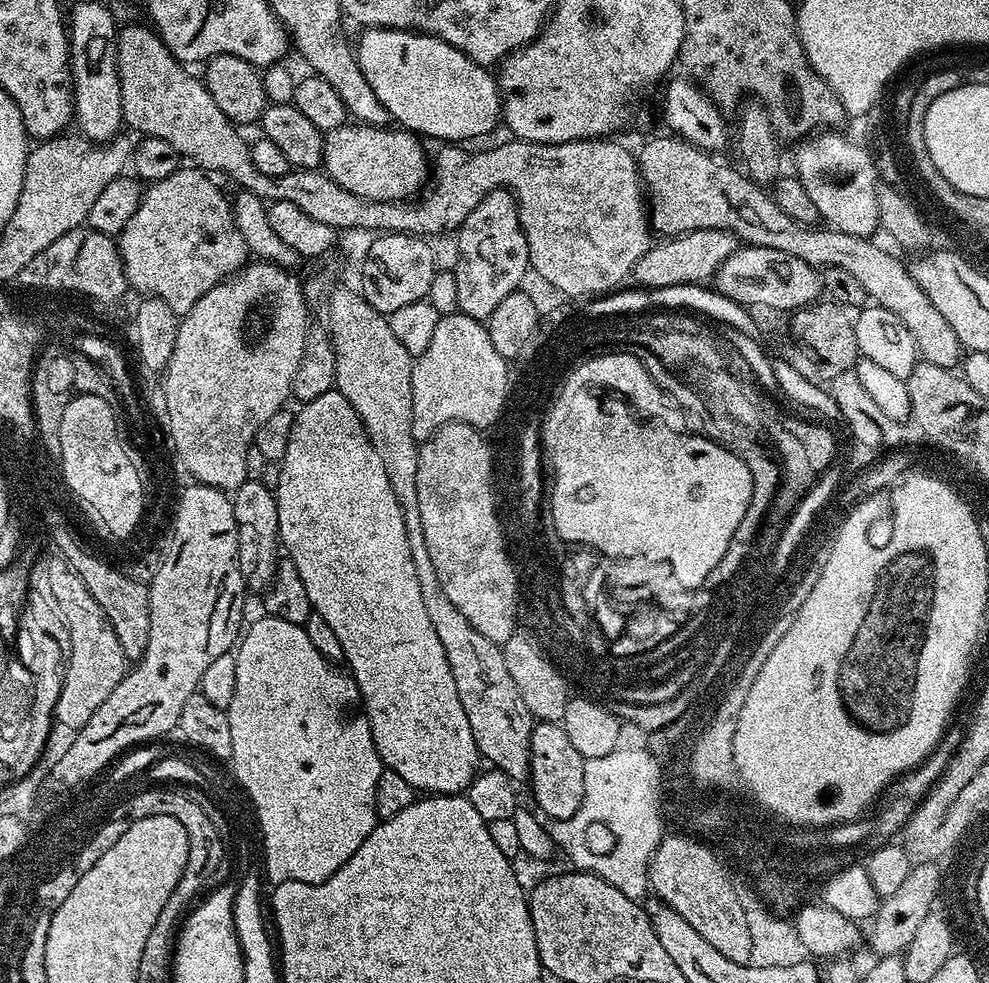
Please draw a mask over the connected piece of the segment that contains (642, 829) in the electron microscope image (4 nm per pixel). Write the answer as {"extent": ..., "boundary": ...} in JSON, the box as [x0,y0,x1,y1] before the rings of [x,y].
{"extent":[550,746,666,900],"boundary":[[[621,746],[602,758],[585,760],[586,790],[582,794],[582,806],[574,810],[570,819],[553,820],[550,824],[555,845],[559,849],[564,848],[565,854],[576,863],[573,865],[579,871],[592,872],[598,878],[610,882],[610,886],[618,886],[618,890],[622,890],[622,894],[626,894],[631,900],[640,900],[644,895],[649,895],[648,862],[656,853],[656,847],[666,832],[665,817],[656,810],[656,767],[643,747]]]}

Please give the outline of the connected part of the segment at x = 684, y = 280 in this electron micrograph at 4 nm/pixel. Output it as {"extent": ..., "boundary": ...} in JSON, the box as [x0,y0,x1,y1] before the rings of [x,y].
{"extent":[631,228,738,290],"boundary":[[[703,228],[693,232],[685,232],[683,235],[664,238],[661,244],[653,243],[638,258],[638,262],[632,267],[631,279],[637,280],[639,287],[645,290],[658,289],[660,287],[678,286],[679,284],[699,284],[711,281],[717,269],[734,254],[738,247],[738,241],[731,232]]]}

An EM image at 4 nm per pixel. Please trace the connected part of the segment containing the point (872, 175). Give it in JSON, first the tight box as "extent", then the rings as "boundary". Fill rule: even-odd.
{"extent":[794,131,880,237],"boundary":[[[821,131],[797,147],[801,148],[796,152],[794,175],[802,182],[806,194],[810,194],[814,206],[818,206],[820,220],[827,227],[837,228],[842,234],[875,237],[880,228],[876,163],[863,143],[855,144],[836,132],[839,131]]]}

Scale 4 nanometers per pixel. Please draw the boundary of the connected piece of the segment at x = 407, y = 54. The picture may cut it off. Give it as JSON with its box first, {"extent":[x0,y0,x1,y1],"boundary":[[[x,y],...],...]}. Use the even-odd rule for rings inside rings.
{"extent":[354,28,501,142],"boundary":[[[364,28],[361,33],[360,45],[357,43],[354,48],[356,60],[360,64],[362,74],[366,74],[366,82],[370,82],[370,90],[374,90],[374,94],[378,94],[378,102],[382,102],[382,106],[386,106],[389,117],[399,127],[421,138],[433,136],[436,140],[444,140],[440,142],[464,142],[460,140],[472,140],[475,136],[484,136],[487,132],[495,130],[496,123],[498,125],[501,123],[500,87],[496,85],[495,75],[485,65],[476,64],[462,50],[450,46],[450,42],[442,42],[442,38],[437,36],[426,36],[422,32],[410,32],[403,28]]]}

